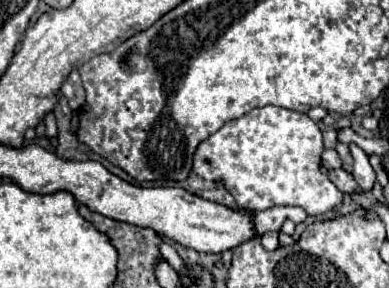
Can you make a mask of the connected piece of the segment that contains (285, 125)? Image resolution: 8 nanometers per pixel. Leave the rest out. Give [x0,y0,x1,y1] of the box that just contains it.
[194,106,344,216]

